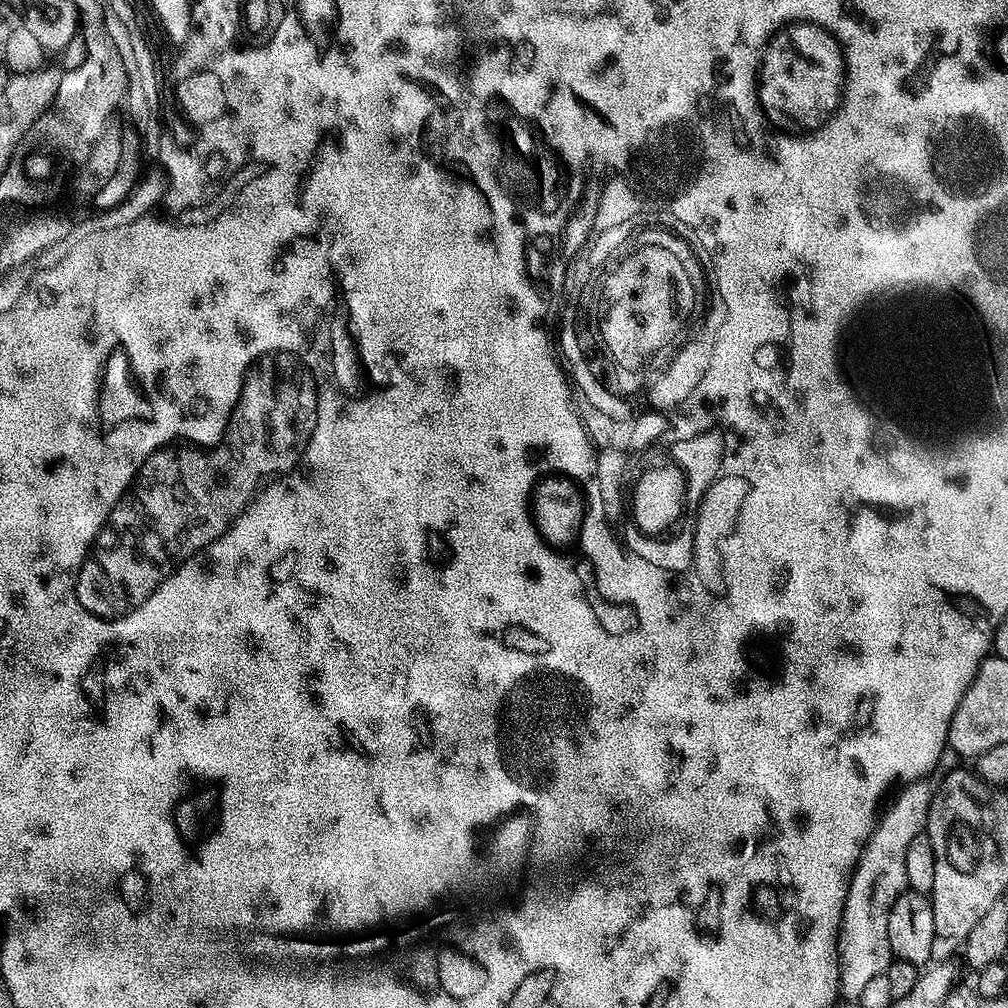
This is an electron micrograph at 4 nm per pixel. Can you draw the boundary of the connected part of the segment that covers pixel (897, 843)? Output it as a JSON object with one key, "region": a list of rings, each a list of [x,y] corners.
{"region":[[[921,778],[903,785],[892,805],[879,813],[872,836],[860,853],[844,893],[844,913],[840,919],[840,934],[836,941],[836,961],[840,964],[839,995],[852,1002],[859,1001],[862,990],[873,978],[878,978],[893,962],[890,946],[890,906],[908,888],[906,849],[916,836],[925,831],[928,806],[934,791],[933,781]]]}

